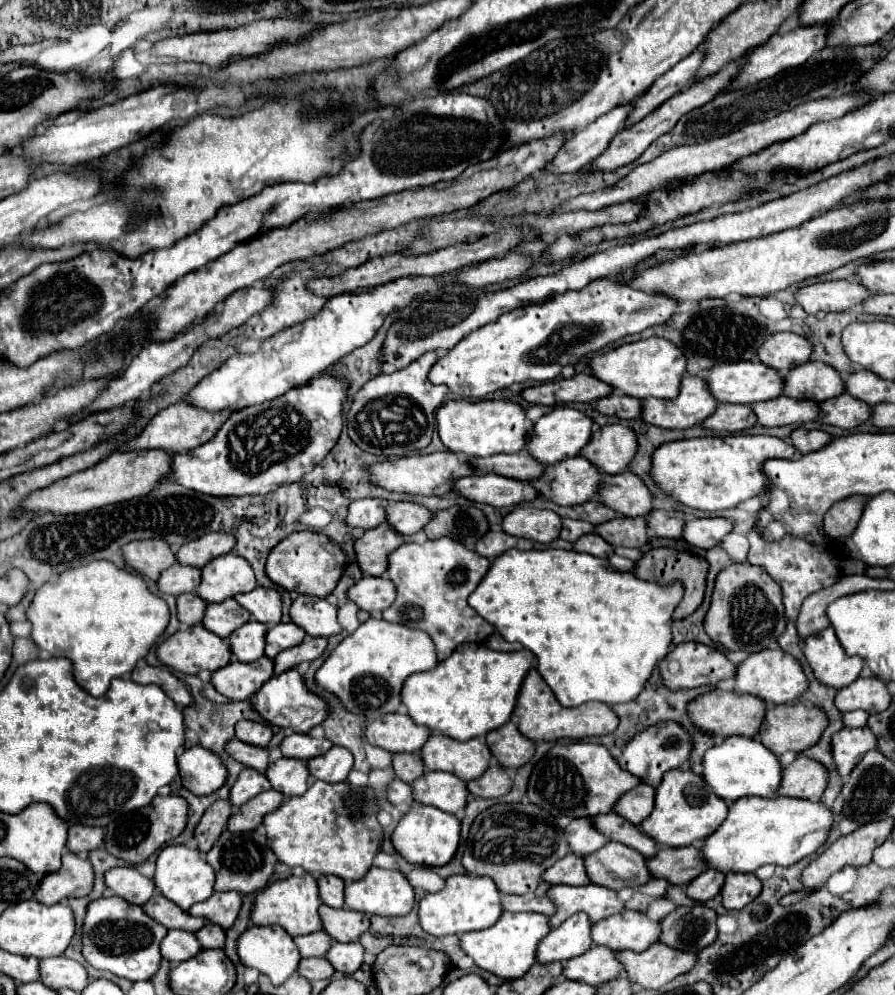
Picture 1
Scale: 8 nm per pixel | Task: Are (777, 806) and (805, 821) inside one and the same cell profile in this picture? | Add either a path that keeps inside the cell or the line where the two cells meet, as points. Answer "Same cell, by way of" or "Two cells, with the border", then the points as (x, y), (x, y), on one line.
Same cell, by way of (782, 812)

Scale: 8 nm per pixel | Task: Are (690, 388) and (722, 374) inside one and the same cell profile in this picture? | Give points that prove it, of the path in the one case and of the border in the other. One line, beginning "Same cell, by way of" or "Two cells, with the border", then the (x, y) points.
Two cells, with the border (704, 378), (704, 380), (707, 382), (707, 389), (710, 389), (711, 395), (713, 395), (713, 397), (717, 399), (718, 403)

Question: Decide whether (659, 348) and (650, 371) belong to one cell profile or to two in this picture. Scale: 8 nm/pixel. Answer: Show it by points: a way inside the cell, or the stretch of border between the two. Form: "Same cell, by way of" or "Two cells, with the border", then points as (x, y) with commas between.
Same cell, by way of (662, 358)

